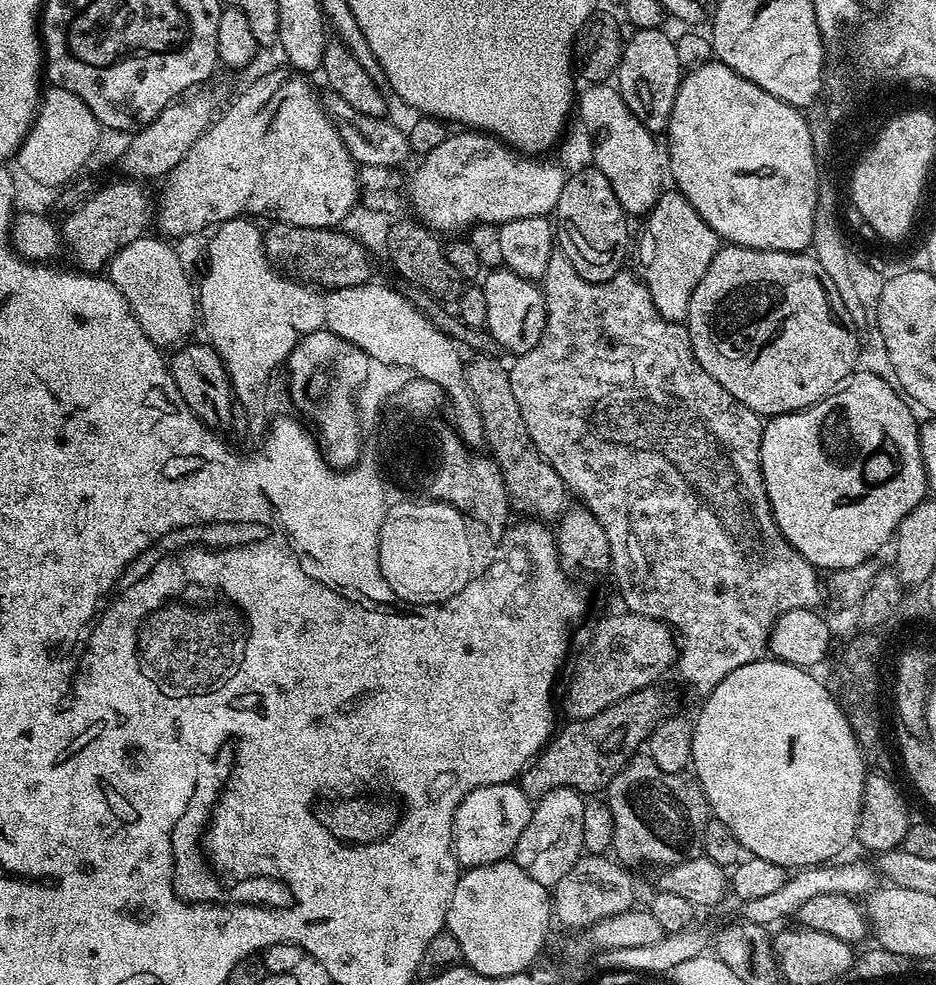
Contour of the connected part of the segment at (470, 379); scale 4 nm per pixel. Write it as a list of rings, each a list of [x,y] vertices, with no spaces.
[[[483,354],[475,357],[477,360],[468,360],[464,369],[464,383],[471,393],[477,410],[480,411],[482,426],[484,427],[484,441],[487,451],[490,453],[497,466],[500,468],[502,478],[506,482],[508,499],[520,512],[541,512],[546,519],[555,521],[564,512],[566,502],[566,489],[564,480],[552,467],[544,461],[538,449],[532,445],[530,434],[526,430],[526,422],[522,422],[522,410],[518,410],[518,398],[514,398],[514,390],[510,390],[510,378],[508,368],[500,365],[499,359]]]

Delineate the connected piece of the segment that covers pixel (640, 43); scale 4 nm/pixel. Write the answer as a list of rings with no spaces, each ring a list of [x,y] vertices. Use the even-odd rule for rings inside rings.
[[[642,28],[631,34],[633,36],[627,37],[624,53],[620,55],[620,97],[624,99],[634,118],[638,118],[638,122],[642,122],[642,126],[646,126],[648,132],[660,134],[668,127],[674,98],[678,94],[682,79],[676,41],[660,28]]]

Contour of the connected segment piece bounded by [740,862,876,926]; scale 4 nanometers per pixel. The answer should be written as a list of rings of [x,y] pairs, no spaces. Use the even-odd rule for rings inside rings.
[[[830,862],[826,865],[813,865],[810,868],[799,869],[794,875],[785,879],[782,888],[777,893],[770,894],[768,897],[743,901],[740,906],[743,916],[741,919],[748,924],[769,926],[768,924],[776,922],[788,914],[795,915],[805,902],[818,894],[838,893],[856,898],[863,896],[864,893],[867,895],[875,889],[874,878],[876,879],[876,872],[873,867],[871,869],[860,862],[839,864],[838,862]]]

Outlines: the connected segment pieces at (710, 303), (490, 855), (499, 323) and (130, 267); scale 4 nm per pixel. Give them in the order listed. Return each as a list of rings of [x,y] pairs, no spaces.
[[[721,247],[710,262],[706,274],[702,274],[702,282],[698,282],[698,286],[690,298],[686,327],[692,339],[692,349],[696,355],[696,361],[700,363],[702,370],[706,370],[706,374],[710,374],[710,378],[714,378],[714,382],[721,384],[727,392],[734,394],[734,398],[738,398],[738,402],[742,402],[750,410],[754,410],[761,418],[781,416],[787,412],[800,412],[831,396],[853,375],[854,369],[857,367],[857,365],[855,366],[856,355],[860,352],[860,344],[856,341],[855,334],[851,332],[853,329],[848,321],[848,311],[846,306],[842,306],[842,298],[838,294],[834,282],[830,282],[830,274],[826,274],[826,270],[822,270],[816,257],[808,252],[775,252],[757,248]]]
[[[515,783],[491,784],[474,790],[456,808],[456,816],[452,819],[452,846],[456,853],[456,862],[461,869],[477,868],[483,864],[493,864],[499,860],[507,860],[513,855],[515,843],[522,835],[531,820],[533,801]]]
[[[505,268],[489,271],[483,277],[482,287],[486,296],[484,326],[487,332],[507,353],[514,356],[528,353],[544,333],[546,310],[543,291],[533,281],[523,279]]]
[[[143,236],[130,243],[129,246],[120,248],[116,256],[111,260],[106,272],[112,284],[119,289],[123,297],[126,298],[127,304],[135,314],[137,322],[142,326],[149,340],[157,347],[169,348],[177,347],[185,343],[194,326],[198,324],[198,300],[196,297],[195,287],[190,284],[189,278],[182,266],[181,260],[177,254],[166,244],[168,243],[161,237],[150,238]]]

